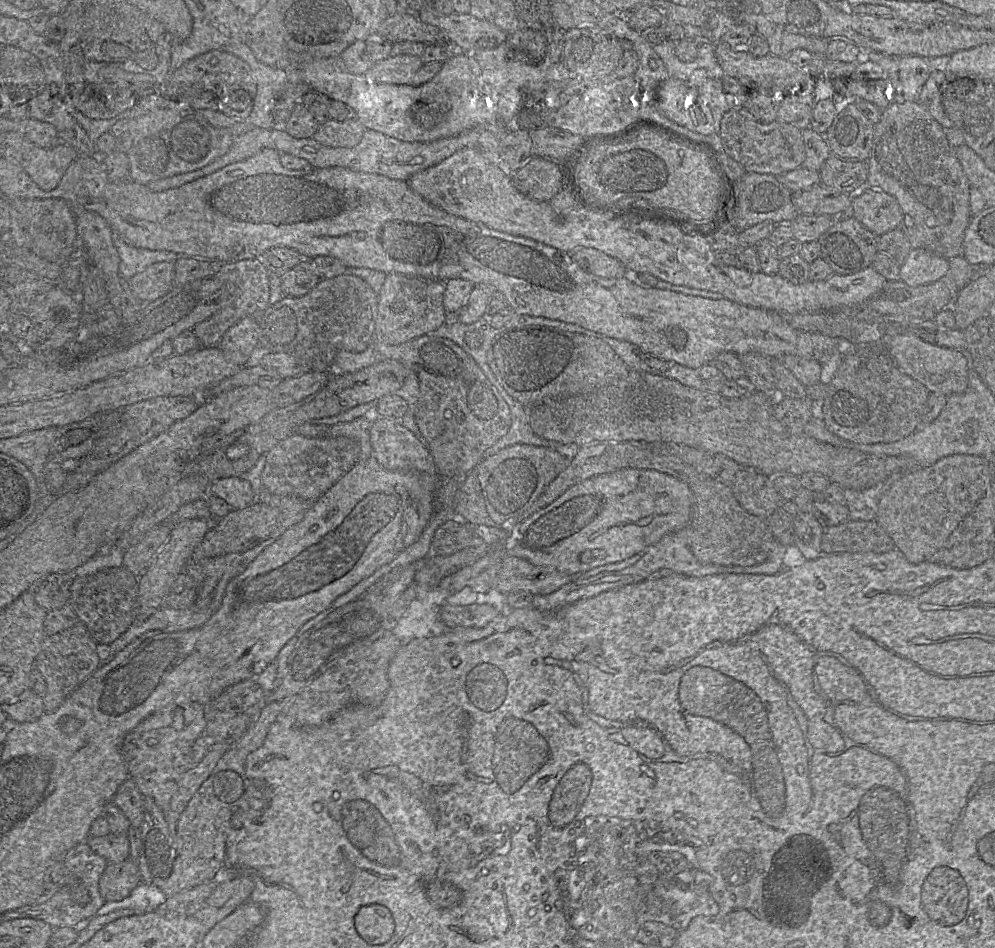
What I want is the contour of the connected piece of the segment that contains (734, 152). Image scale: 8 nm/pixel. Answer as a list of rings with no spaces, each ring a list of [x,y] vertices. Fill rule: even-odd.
[[[733,101],[720,122],[719,137],[723,151],[738,162],[745,172],[780,175],[802,166],[805,160],[803,131],[780,121],[760,122],[737,101]]]

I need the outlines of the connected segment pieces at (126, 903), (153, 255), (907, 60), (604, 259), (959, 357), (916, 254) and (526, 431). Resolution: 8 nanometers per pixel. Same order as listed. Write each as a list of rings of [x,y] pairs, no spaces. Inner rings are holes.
[[[140,883],[131,893],[119,901],[106,902],[98,914],[108,913],[114,910],[131,908],[136,914],[154,911],[168,896],[154,884]]]
[[[115,233],[113,241],[120,257],[119,274],[126,279],[131,279],[134,275],[144,271],[154,263],[175,262],[181,257],[188,257],[166,250],[149,250],[134,247]]]
[[[901,56],[898,58],[898,74],[902,98],[918,101],[922,87],[930,76],[929,59],[921,56]]]
[[[578,247],[571,252],[575,263],[584,271],[602,278],[622,278],[627,269],[616,258],[594,248]]]
[[[914,334],[884,336],[881,340],[898,368],[923,384],[931,393],[945,396],[963,393],[968,386],[968,363],[965,355],[957,350],[932,345]]]
[[[912,248],[900,266],[900,280],[911,287],[930,284],[949,270],[949,260],[921,248]]]
[[[505,389],[501,397],[507,403],[511,413],[511,425],[508,432],[485,450],[483,459],[491,457],[505,447],[515,444],[527,444],[550,449],[557,449],[557,445],[564,445],[556,441],[546,440],[537,436],[529,424],[529,409],[514,399]]]

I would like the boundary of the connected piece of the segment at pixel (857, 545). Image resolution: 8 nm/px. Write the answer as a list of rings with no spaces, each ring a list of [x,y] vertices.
[[[874,519],[871,521],[847,520],[839,525],[825,527],[821,540],[822,554],[877,553],[895,548],[891,537]]]

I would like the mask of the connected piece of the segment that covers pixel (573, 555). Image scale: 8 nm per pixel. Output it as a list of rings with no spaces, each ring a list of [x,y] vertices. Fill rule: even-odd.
[[[621,469],[571,486],[551,504],[517,524],[505,544],[514,556],[536,566],[554,567],[567,574],[582,573],[642,553],[666,534],[685,528],[692,503],[693,493],[689,486],[673,476],[655,470]]]

